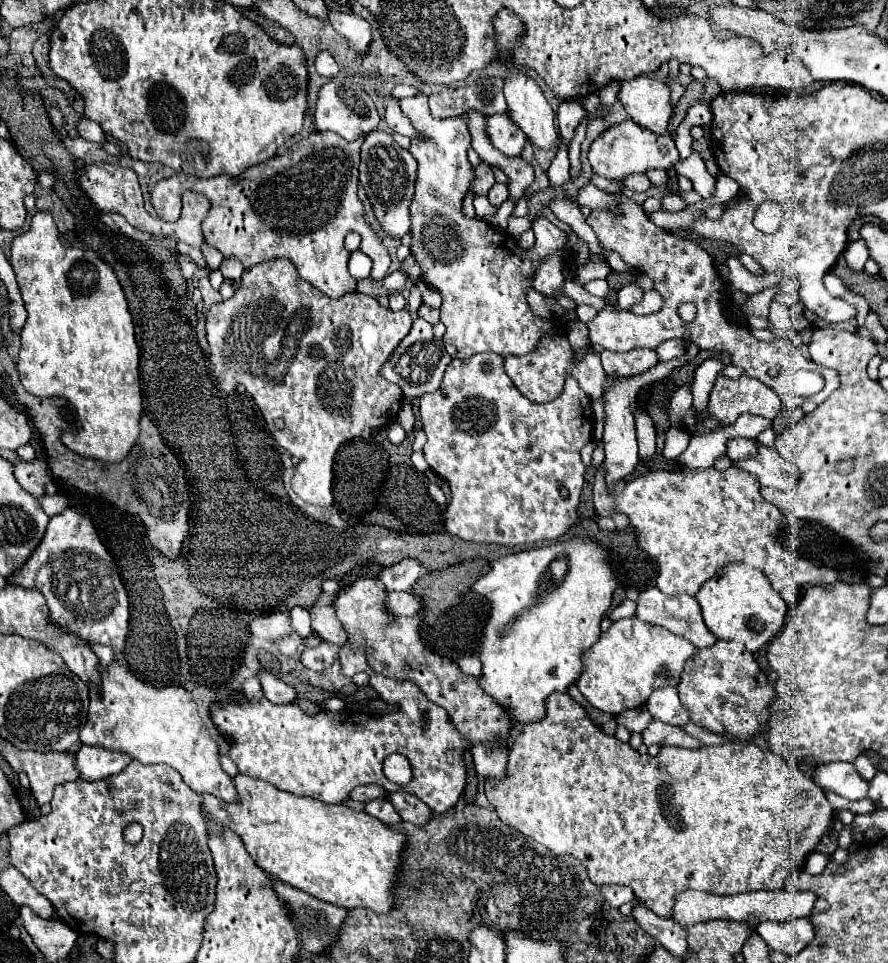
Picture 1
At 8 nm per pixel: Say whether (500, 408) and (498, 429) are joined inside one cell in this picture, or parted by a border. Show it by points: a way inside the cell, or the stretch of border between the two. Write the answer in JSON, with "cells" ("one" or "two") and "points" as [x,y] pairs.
{"cells":"one","points":[[500,425]]}

